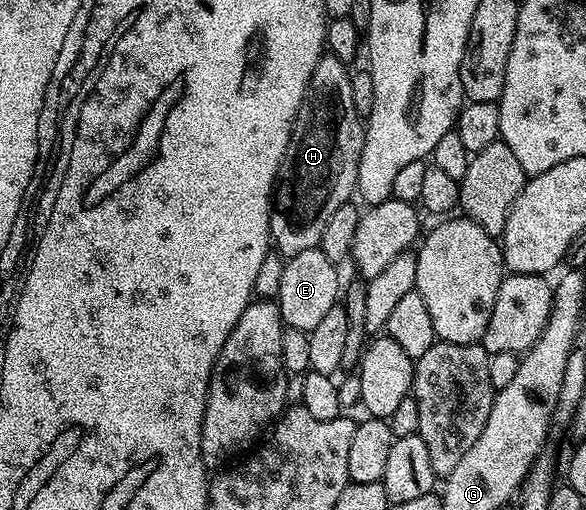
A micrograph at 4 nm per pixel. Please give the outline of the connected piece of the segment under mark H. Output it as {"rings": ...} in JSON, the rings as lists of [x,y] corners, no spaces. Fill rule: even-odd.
{"rings":[[[322,55],[305,90],[275,183],[269,236],[278,255],[291,259],[299,252],[320,247],[323,228],[327,228],[335,208],[354,197],[364,143],[363,120],[355,112],[355,100],[351,100],[350,71],[337,57]]]}

